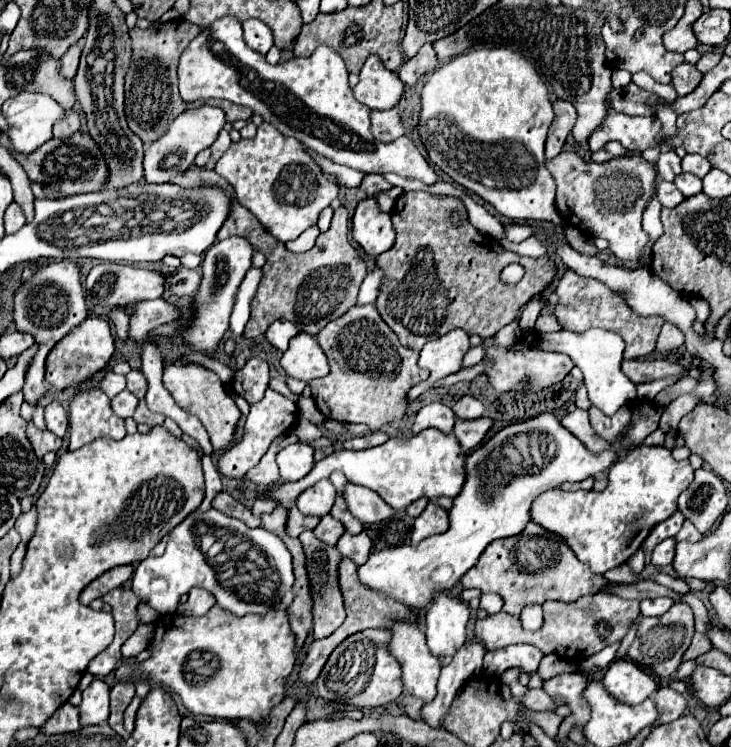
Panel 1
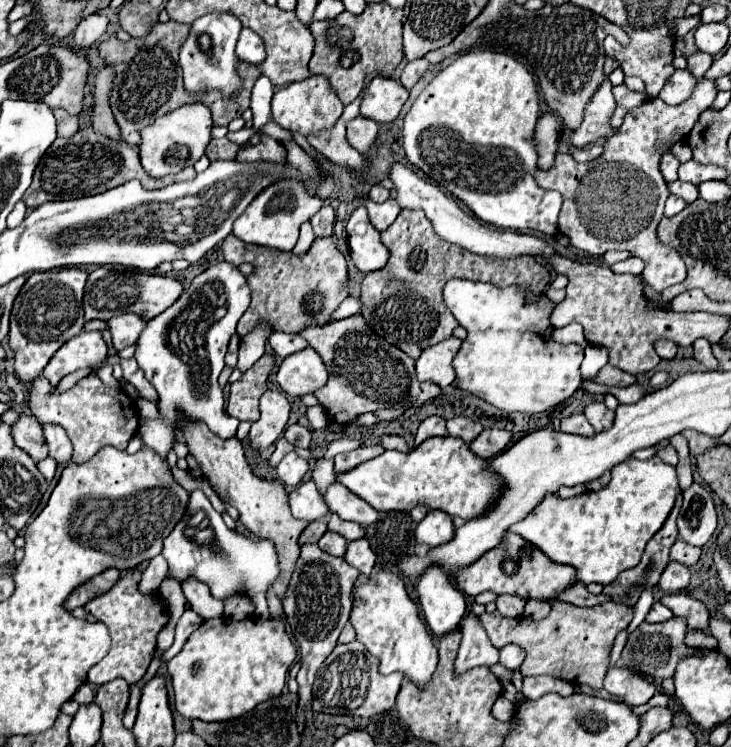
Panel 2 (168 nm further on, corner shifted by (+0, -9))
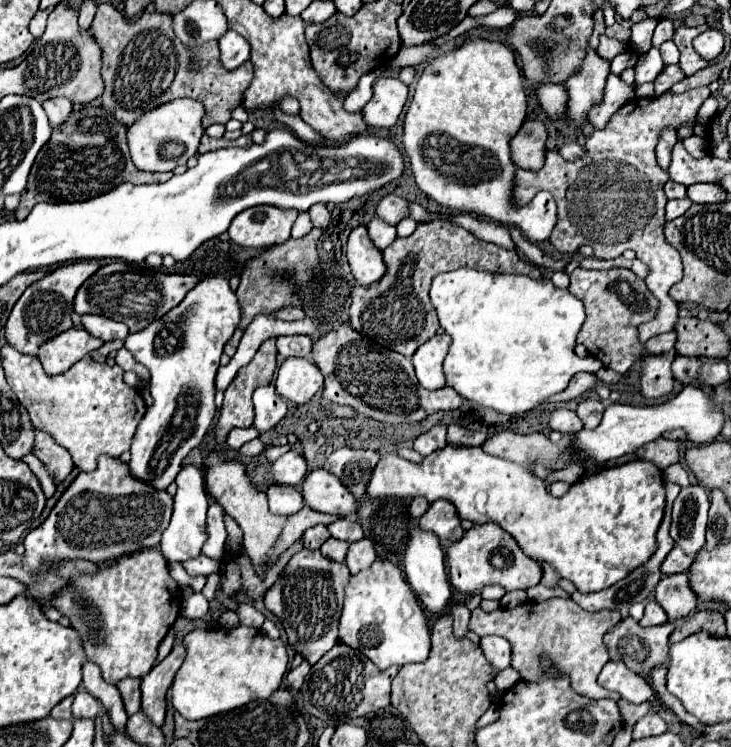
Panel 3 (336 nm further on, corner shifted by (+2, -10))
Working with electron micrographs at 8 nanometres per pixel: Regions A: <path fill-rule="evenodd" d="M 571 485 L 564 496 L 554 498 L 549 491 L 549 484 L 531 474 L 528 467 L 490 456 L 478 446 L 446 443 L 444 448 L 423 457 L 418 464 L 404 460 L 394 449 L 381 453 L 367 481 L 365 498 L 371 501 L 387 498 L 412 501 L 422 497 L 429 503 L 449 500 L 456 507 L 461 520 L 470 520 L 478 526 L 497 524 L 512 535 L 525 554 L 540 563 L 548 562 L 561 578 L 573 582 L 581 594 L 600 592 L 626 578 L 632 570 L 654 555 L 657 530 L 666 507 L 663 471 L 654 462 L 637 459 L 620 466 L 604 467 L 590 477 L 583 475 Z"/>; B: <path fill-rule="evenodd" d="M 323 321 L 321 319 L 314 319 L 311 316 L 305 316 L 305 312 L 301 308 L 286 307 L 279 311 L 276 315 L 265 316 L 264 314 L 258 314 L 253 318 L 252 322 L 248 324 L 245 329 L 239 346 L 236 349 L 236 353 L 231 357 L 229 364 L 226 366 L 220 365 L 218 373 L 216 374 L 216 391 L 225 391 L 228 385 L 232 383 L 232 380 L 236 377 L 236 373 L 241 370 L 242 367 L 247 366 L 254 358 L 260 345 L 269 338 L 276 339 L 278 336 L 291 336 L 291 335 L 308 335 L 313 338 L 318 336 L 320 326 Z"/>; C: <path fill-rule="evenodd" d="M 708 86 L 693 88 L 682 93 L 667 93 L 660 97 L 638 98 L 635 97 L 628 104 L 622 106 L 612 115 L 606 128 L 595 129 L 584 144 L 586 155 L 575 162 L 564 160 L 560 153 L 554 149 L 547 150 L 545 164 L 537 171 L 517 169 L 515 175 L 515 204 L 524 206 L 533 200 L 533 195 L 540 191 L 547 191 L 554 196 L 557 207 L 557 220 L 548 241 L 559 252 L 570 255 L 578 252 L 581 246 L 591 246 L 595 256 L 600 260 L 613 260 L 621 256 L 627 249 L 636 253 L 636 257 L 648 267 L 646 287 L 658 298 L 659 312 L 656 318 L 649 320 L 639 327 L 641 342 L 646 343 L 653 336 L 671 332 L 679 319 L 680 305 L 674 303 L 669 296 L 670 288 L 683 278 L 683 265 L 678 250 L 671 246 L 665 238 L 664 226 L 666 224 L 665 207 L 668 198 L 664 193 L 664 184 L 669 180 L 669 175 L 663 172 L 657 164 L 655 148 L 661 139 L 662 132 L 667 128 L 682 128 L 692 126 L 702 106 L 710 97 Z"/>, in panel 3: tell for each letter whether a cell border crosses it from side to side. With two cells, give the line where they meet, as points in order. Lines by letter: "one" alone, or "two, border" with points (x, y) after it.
A: one
B: two, border (275, 315), (285, 320), (299, 320), (305, 317)
C: one

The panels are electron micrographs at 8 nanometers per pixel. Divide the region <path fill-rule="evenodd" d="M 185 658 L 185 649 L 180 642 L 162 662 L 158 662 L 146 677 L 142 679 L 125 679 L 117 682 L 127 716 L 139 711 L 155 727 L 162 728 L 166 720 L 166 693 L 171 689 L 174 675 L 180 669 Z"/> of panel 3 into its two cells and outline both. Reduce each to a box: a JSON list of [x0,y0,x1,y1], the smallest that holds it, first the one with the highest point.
[[141,642,185,728],[117,679,141,716]]

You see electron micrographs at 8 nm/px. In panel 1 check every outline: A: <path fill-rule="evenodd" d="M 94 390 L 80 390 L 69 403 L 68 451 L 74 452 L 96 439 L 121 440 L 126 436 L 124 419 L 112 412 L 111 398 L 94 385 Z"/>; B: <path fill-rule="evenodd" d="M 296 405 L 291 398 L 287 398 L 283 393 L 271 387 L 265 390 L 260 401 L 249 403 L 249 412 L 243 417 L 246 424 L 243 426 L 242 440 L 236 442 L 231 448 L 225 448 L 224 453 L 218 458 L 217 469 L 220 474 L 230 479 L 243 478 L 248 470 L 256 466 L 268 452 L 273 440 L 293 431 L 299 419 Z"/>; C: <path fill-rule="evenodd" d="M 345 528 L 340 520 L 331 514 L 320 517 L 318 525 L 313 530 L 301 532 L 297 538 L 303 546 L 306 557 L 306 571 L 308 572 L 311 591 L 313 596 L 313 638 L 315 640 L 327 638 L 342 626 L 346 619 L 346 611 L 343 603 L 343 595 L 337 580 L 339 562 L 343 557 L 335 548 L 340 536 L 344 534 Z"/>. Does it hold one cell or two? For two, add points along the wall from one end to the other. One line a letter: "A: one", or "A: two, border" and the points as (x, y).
A: one
B: one
C: two, border (313, 530), (313, 533), (318, 538), (334, 546)

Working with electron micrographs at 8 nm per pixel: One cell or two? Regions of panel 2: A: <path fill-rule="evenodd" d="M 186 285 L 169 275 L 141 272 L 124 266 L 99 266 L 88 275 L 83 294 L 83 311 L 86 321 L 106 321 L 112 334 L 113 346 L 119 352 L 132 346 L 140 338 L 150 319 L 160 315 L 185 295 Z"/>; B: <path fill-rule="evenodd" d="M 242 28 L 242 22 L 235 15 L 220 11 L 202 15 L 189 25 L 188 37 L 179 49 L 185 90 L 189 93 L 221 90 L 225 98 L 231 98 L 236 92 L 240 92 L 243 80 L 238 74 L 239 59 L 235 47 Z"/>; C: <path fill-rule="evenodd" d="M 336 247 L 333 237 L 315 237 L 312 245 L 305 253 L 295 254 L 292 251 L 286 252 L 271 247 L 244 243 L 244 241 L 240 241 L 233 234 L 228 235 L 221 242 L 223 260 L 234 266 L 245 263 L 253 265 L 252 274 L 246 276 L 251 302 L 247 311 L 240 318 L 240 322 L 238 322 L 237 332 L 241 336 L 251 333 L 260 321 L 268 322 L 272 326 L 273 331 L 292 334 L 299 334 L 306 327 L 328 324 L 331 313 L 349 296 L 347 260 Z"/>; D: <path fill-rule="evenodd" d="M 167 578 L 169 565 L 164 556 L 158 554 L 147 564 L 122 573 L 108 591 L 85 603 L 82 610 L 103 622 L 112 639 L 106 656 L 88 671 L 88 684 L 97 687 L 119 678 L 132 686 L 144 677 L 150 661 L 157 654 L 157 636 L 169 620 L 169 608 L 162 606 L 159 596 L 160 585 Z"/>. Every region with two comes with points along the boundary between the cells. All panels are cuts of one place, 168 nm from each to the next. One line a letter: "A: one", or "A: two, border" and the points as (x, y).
A: two, border (105, 320), (117, 314), (134, 312), (147, 321)
B: one
C: one
D: two, border (142, 566), (141, 578), (138, 584), (139, 590), (145, 594), (158, 594)

